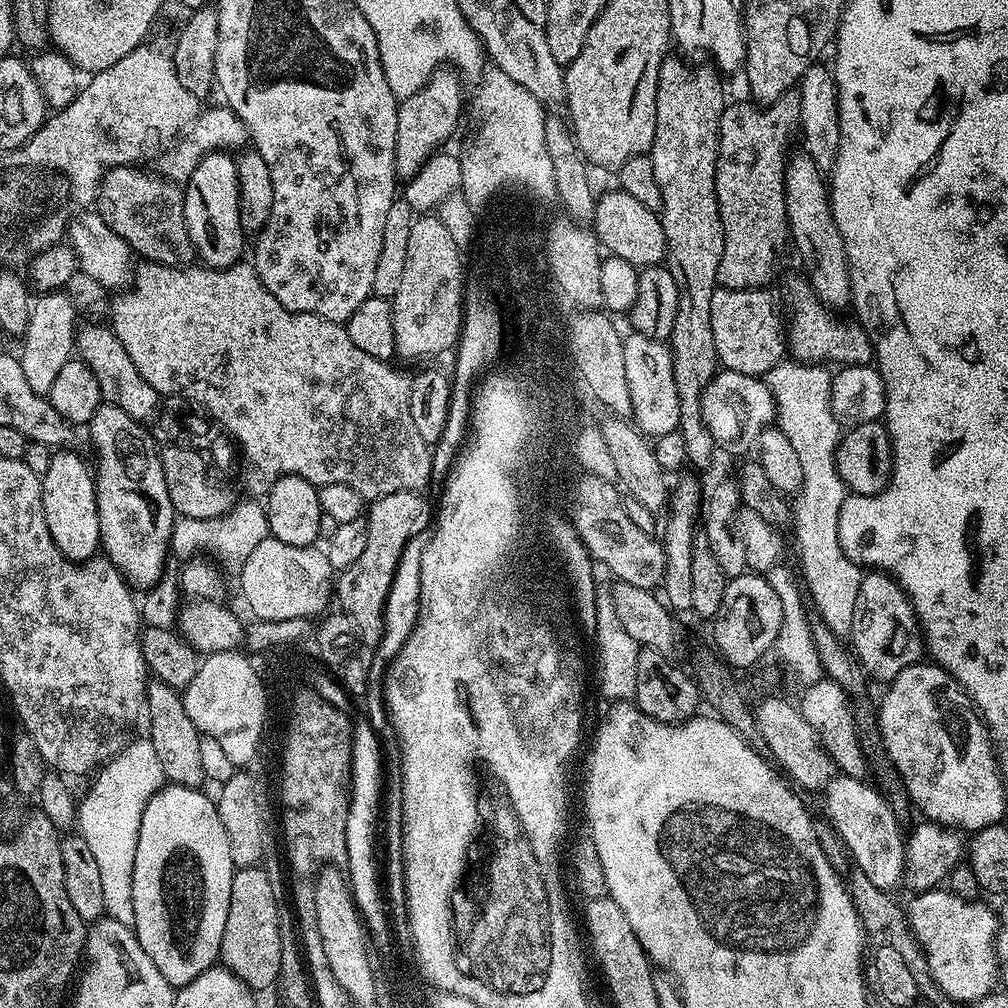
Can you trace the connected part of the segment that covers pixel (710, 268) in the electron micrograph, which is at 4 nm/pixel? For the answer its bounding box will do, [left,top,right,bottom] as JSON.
[650,55,726,468]

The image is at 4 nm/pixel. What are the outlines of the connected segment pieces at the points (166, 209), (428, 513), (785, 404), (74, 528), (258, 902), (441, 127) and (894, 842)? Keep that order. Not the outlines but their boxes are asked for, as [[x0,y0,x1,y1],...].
[[98,166,197,266],[334,492,434,646],[762,358,863,638],[40,450,101,562],[219,866,282,994],[396,66,466,178],[822,774,906,890]]

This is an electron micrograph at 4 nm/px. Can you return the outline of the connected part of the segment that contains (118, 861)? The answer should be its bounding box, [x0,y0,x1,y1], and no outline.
[78,738,166,928]

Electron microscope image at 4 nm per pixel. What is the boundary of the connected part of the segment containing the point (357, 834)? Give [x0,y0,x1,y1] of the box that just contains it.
[346,716,384,930]

